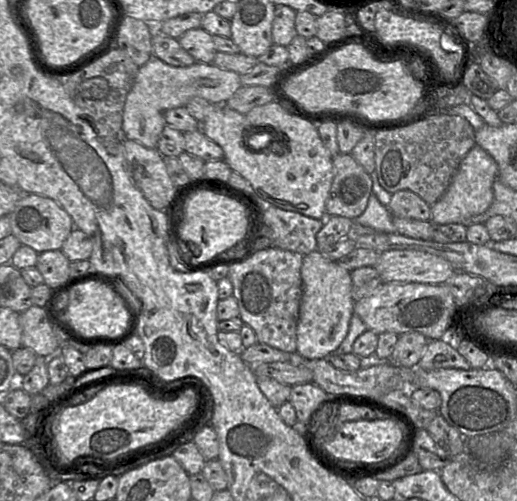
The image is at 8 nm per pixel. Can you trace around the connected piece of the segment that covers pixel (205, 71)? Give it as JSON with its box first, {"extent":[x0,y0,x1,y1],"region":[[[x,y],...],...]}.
{"extent":[122,56,241,149],"region":[[[152,56],[139,67],[126,96],[123,108],[122,137],[134,140],[146,148],[156,149],[163,128],[165,111],[184,107],[193,97],[201,97],[214,105],[224,104],[241,87],[240,75],[201,62],[186,67],[174,67]]]}

